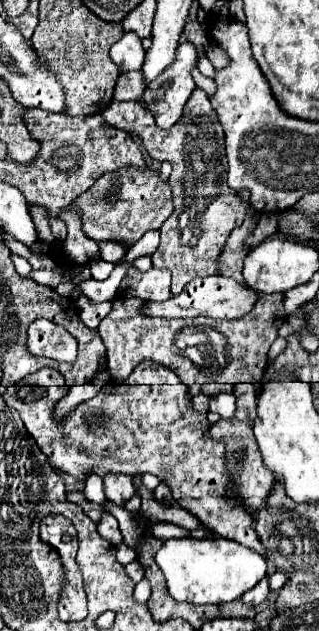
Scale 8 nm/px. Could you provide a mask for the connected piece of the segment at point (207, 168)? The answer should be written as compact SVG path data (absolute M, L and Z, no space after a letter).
M197 87L191 93L179 123L167 131L157 127L155 115L151 115L151 111L147 111L147 107L143 107L139 101L111 101L111 105L101 115L109 125L137 135L153 159L169 161L173 165L169 185L173 191L175 211L159 229L161 243L151 255L153 267L165 267L173 273L171 293L177 295L195 277L215 275L215 259L221 253L229 233L243 223L247 205L237 197L235 191L231 191L231 187L227 187L223 127L215 115L215 109L211 107L207 93Z

